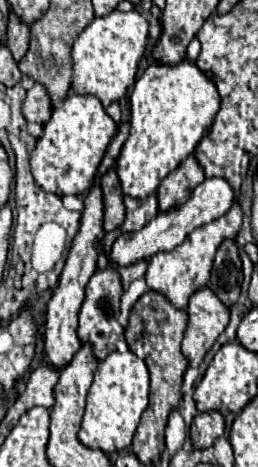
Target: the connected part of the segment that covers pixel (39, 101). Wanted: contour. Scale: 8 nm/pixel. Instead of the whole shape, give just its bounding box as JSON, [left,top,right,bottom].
[22,84,52,124]

